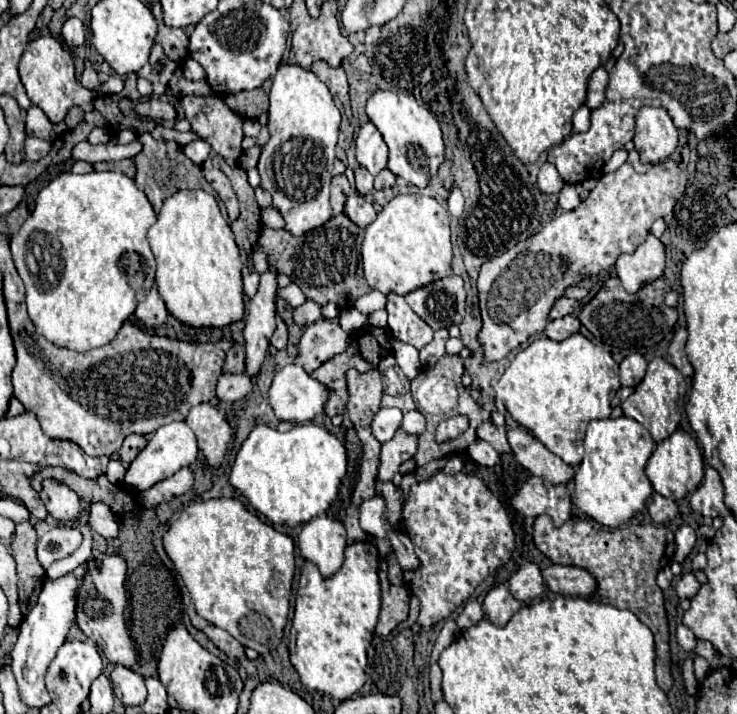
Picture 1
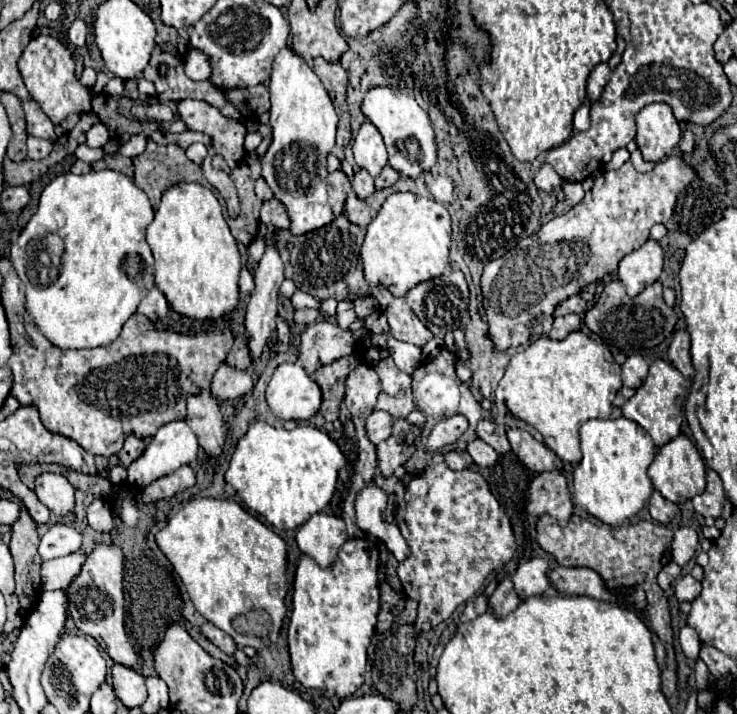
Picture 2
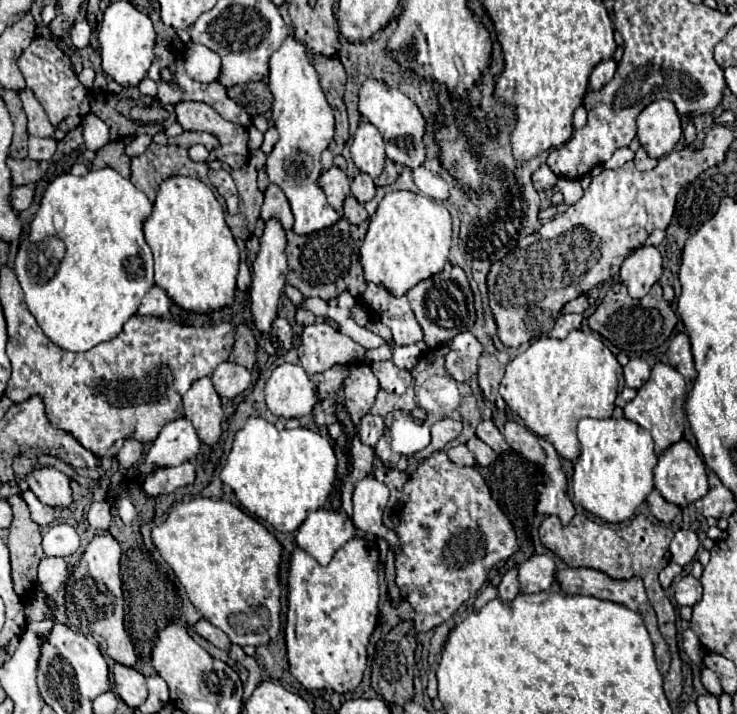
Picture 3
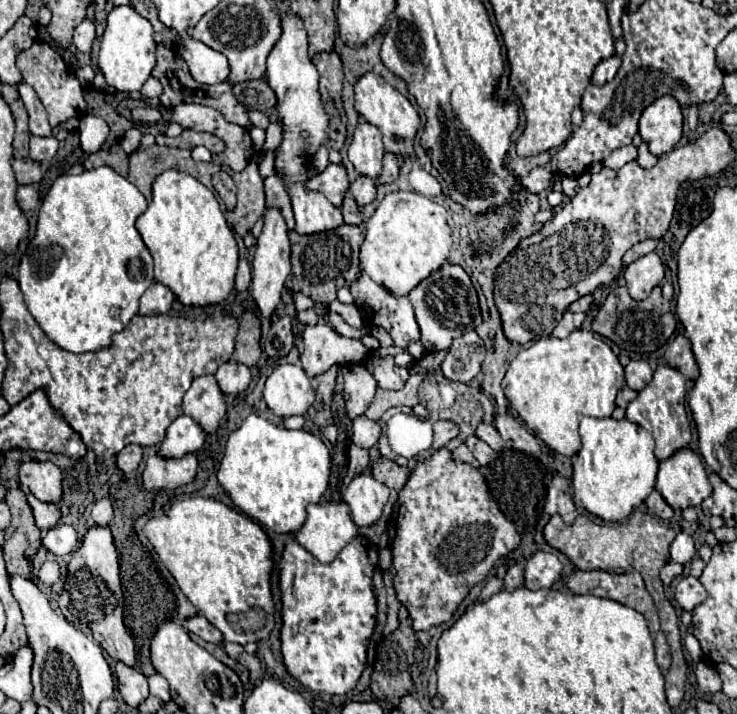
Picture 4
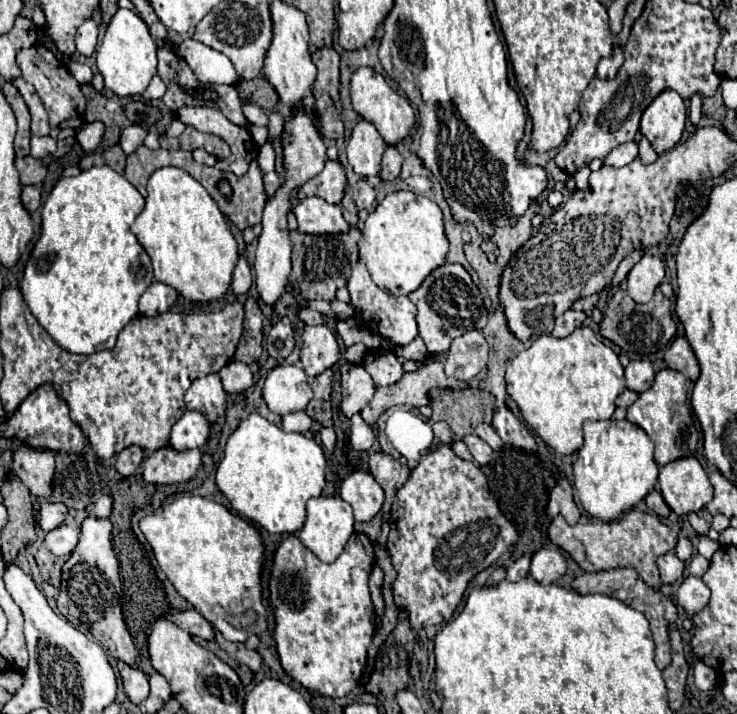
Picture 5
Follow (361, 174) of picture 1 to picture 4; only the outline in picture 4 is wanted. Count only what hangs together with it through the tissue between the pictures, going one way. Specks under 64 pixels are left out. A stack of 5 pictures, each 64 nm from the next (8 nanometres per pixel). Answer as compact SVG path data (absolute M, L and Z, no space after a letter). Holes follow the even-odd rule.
M358 176L350 184L350 192L352 192L354 200L358 202L358 206L364 208L366 204L370 204L376 198L376 184L368 176Z

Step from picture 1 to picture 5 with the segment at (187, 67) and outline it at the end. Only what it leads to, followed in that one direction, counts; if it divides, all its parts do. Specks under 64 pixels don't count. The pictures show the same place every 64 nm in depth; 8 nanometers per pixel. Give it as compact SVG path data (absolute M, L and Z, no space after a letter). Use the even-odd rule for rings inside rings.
M184 40L178 46L178 54L188 62L194 76L204 84L238 84L232 62L222 54L198 40Z

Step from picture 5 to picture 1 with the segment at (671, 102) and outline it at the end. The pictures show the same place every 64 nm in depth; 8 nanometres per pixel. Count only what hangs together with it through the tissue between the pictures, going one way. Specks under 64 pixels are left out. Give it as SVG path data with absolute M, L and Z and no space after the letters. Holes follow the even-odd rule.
M642 108L636 114L634 146L642 164L666 160L678 144L678 130L664 108Z

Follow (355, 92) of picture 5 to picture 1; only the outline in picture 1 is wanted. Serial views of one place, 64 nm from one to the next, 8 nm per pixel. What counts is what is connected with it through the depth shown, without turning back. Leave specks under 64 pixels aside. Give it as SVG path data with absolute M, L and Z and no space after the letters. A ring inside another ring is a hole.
M380 90L368 98L366 114L370 122L384 136L384 142L390 148L388 170L406 184L414 184L418 188L426 188L430 180L436 176L440 164L444 162L446 144L442 140L442 130L438 120L430 110L418 106L412 94L396 94L390 90Z

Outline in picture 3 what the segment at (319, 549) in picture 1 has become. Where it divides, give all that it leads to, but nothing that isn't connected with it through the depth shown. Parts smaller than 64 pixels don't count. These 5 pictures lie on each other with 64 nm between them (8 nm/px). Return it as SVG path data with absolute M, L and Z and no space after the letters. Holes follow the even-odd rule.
M314 510L298 528L296 544L320 564L328 564L336 550L356 536L358 530L344 512Z

